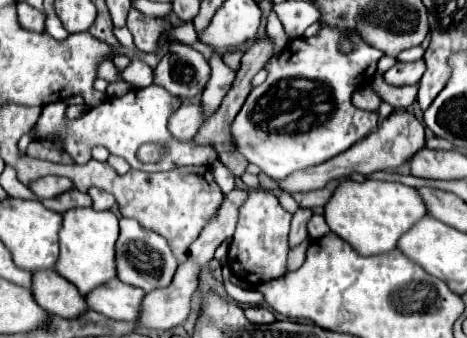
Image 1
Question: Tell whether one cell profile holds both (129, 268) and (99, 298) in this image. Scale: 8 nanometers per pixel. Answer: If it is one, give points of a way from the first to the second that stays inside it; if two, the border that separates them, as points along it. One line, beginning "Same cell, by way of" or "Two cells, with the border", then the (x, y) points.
Two cells, with the border (117, 278), (120, 279), (120, 281), (127, 283), (128, 285), (139, 287), (141, 290), (144, 290), (147, 294)

